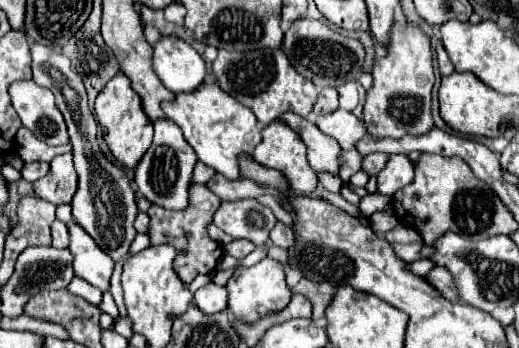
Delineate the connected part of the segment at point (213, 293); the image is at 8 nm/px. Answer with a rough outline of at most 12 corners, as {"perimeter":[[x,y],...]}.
{"perimeter":[[209,282],[195,292],[203,314],[227,308],[227,290]]}

